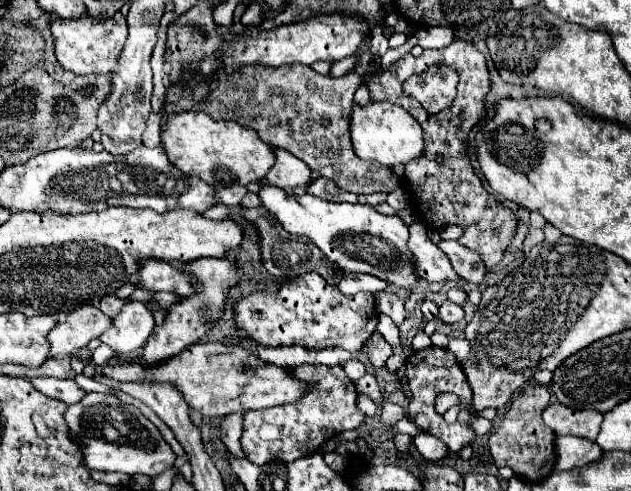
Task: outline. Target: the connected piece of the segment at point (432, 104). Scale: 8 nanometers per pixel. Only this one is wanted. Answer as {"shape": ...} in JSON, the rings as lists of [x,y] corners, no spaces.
{"shape":[[[432,66],[422,74],[422,86],[406,82],[404,92],[408,96],[414,96],[430,114],[436,114],[448,108],[448,104],[452,104],[456,98],[458,76],[450,72],[452,70],[448,66]]]}

